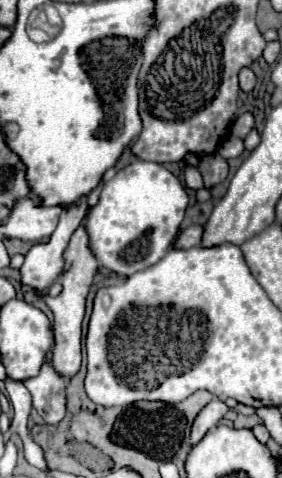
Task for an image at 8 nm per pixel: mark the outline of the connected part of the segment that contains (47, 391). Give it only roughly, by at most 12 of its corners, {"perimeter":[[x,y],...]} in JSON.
{"perimeter":[[46,362],[24,380],[40,420],[66,416],[66,382]]}

